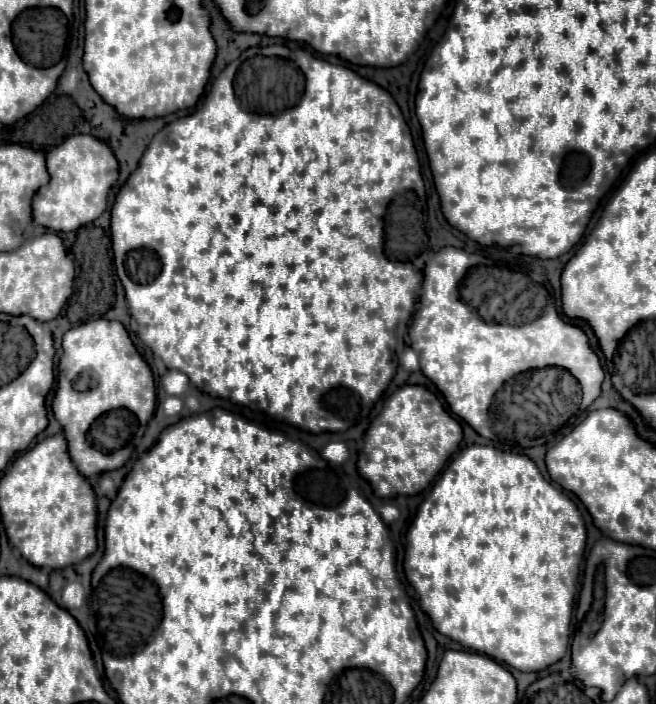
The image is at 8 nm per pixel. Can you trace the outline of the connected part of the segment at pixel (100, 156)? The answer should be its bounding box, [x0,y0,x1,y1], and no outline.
[32,135,118,231]

